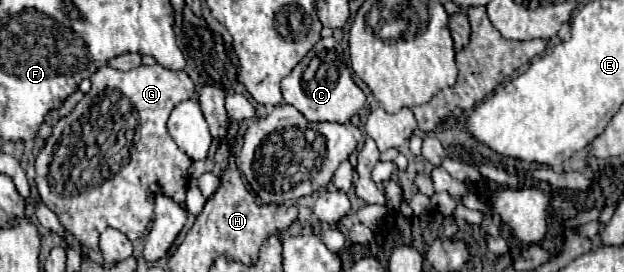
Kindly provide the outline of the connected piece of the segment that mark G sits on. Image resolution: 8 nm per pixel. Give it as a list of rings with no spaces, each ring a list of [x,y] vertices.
[[[161,64],[121,72],[103,66],[91,76],[91,92],[75,106],[75,110],[53,126],[53,134],[35,160],[35,184],[45,206],[59,218],[63,228],[89,250],[99,252],[99,236],[111,226],[121,230],[135,242],[153,222],[153,202],[147,200],[149,184],[157,182],[161,192],[169,192],[183,204],[191,160],[185,156],[167,132],[169,112],[183,100],[195,96],[195,84],[187,72],[173,72]]]

